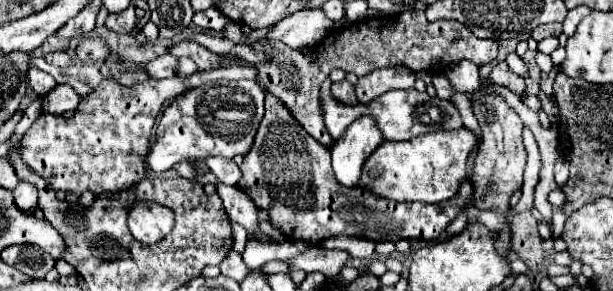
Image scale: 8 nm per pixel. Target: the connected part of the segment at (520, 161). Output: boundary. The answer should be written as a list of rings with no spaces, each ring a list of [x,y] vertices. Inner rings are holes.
[[[476,89],[472,93],[472,109],[474,117],[482,127],[482,143],[478,147],[478,157],[474,165],[474,205],[480,209],[488,209],[492,205],[506,211],[510,207],[508,199],[512,191],[522,185],[522,173],[526,165],[526,149],[522,145],[522,127],[518,113],[508,107],[508,103],[498,93],[484,93],[484,89]]]

